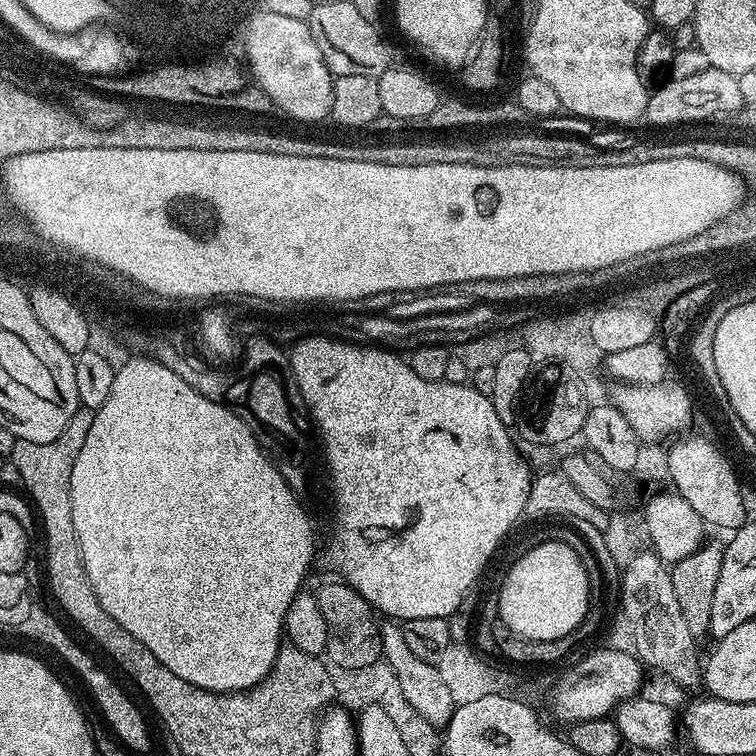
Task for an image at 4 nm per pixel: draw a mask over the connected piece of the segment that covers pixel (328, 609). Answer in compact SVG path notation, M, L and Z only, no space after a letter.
M346 582L339 583L324 584L314 592L318 606L322 609L322 618L326 618L327 659L333 660L338 666L350 668L370 666L382 656L377 613L366 602L366 598L362 598L362 594L355 592Z

